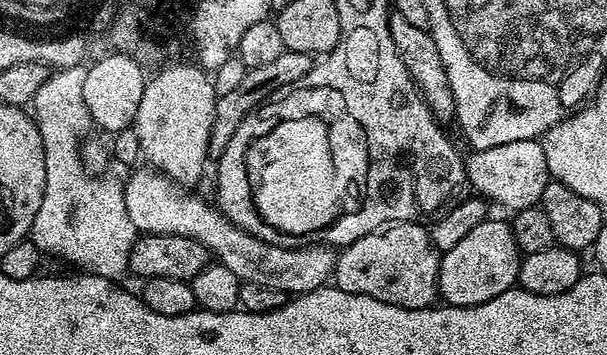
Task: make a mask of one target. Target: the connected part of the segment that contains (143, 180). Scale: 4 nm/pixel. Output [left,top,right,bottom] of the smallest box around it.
[124,167,335,295]

